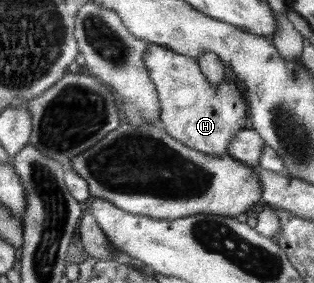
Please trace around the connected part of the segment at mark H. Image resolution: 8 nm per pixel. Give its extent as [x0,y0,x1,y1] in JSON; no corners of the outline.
[143,43,249,157]

